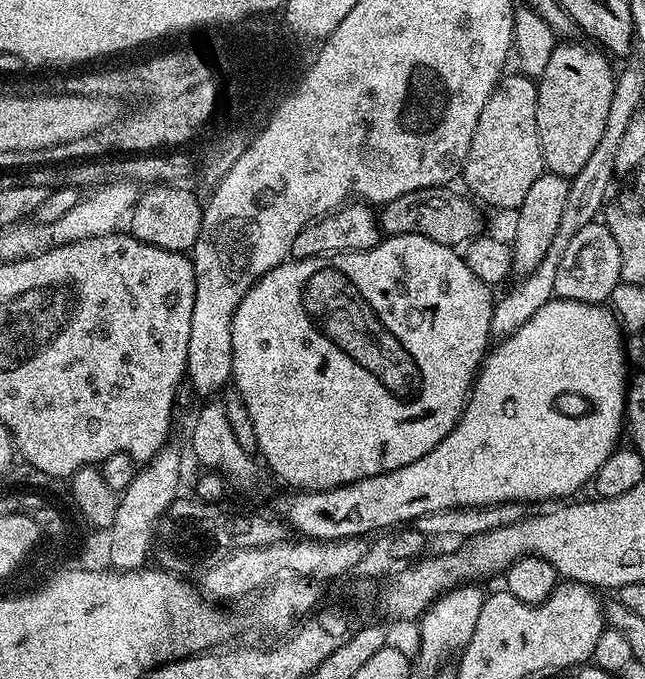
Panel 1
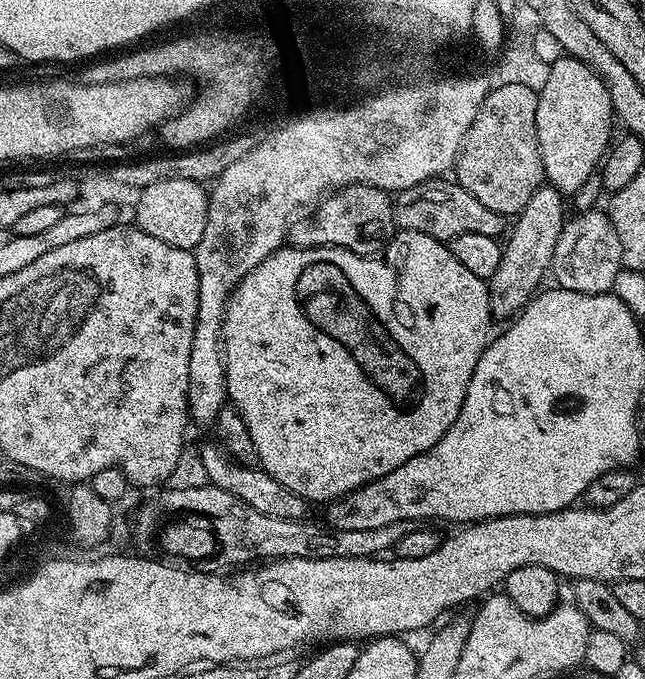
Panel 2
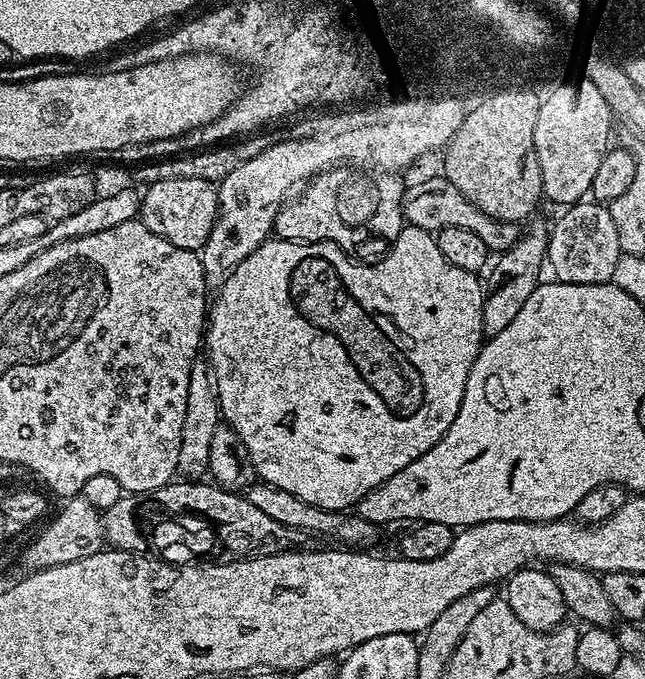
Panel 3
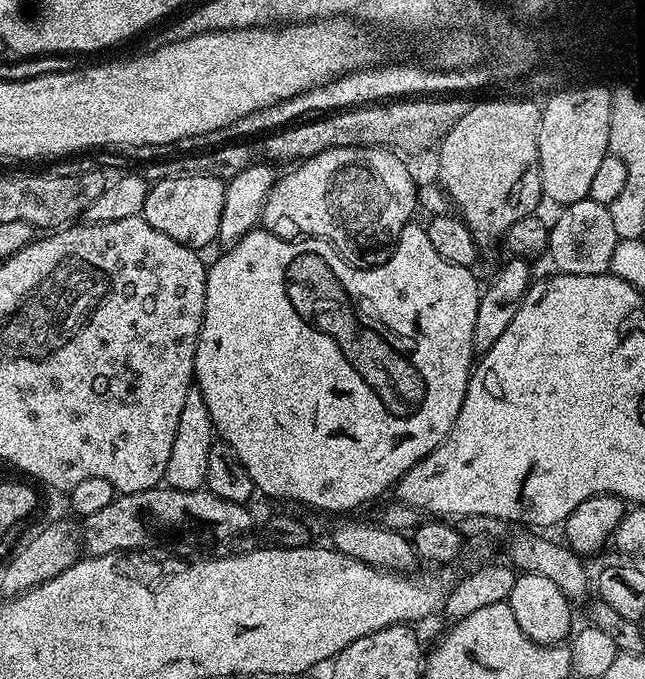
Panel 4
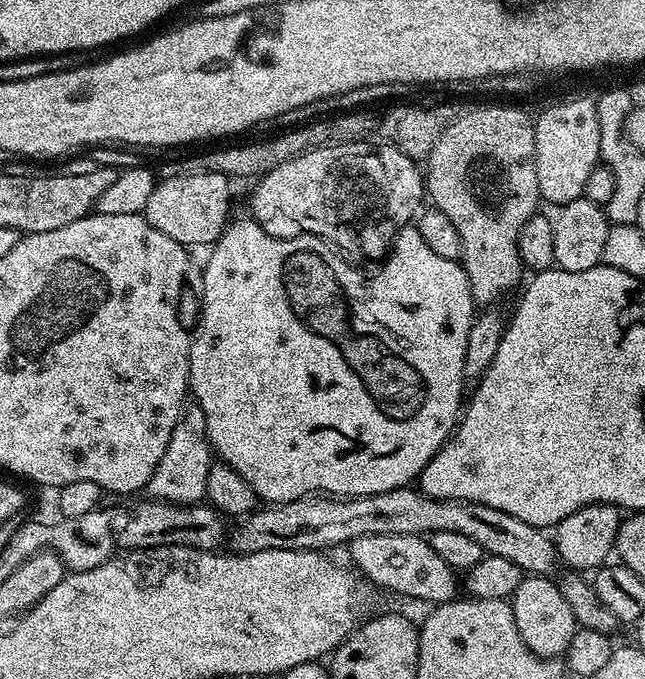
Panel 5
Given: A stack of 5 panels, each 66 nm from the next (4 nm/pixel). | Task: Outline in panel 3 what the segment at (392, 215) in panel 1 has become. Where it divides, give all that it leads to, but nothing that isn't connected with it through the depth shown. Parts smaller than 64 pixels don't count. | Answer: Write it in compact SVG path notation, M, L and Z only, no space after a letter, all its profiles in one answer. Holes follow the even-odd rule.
M442 174L428 176L417 184L409 183L405 187L404 219L411 227L421 228L433 234L440 232L446 226L462 226L462 230L474 230L474 234L478 234L478 238L486 242L489 253L492 254L510 250L510 246L518 242L522 231L517 221L495 220L490 218L490 214L478 210L474 202L470 202L470 198L466 198L466 194L462 194L462 190L458 190L458 186L454 186L454 182L450 182Z

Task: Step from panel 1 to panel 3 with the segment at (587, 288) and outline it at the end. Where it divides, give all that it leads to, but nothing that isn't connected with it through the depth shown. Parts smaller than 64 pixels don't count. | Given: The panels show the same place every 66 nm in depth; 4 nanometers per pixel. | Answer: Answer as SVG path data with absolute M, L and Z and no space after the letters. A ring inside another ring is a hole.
M581 202L565 207L548 234L547 267L562 284L607 284L621 256L617 227L608 206Z

